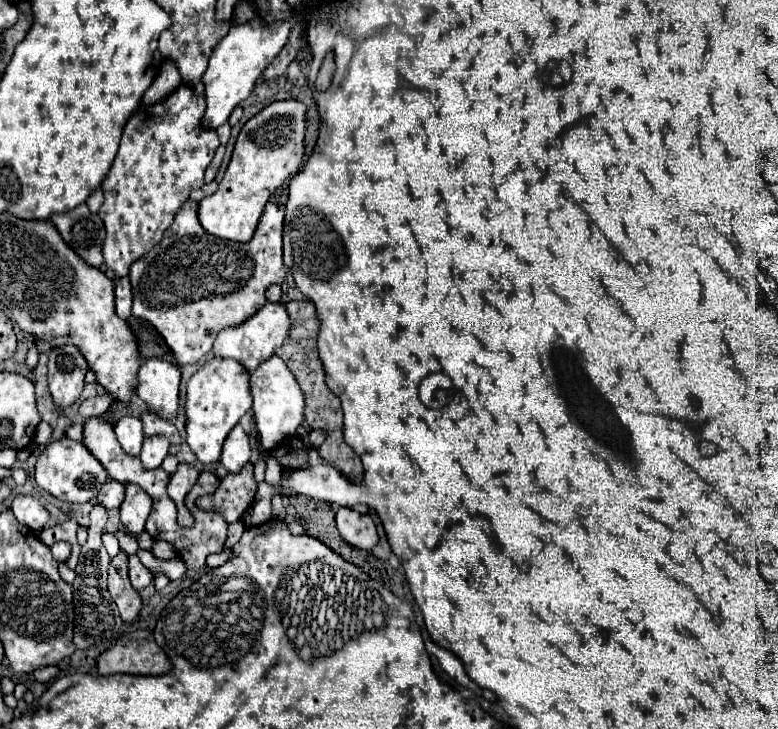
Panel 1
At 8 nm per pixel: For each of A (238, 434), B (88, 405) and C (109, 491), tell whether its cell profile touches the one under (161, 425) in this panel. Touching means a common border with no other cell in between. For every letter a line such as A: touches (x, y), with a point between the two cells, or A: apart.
A: apart
B: apart
C: apart

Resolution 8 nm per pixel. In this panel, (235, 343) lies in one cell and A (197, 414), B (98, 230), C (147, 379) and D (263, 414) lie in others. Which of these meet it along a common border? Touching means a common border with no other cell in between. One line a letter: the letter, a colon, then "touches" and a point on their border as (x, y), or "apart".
A: touches (233, 359)
B: apart
C: apart
D: touches (262, 363)

